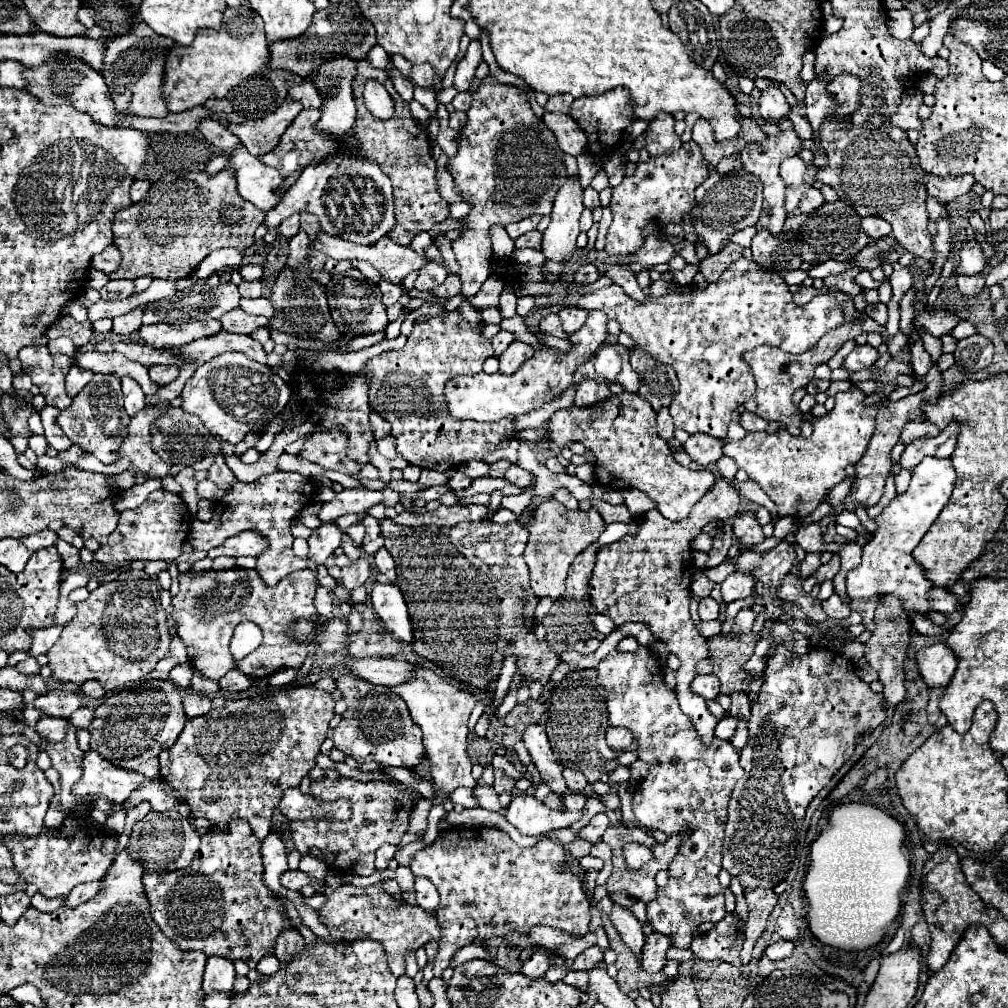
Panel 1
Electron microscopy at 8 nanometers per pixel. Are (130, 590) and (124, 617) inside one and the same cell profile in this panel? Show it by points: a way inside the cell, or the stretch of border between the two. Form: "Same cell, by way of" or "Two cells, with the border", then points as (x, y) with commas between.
Same cell, by way of (128, 603)

